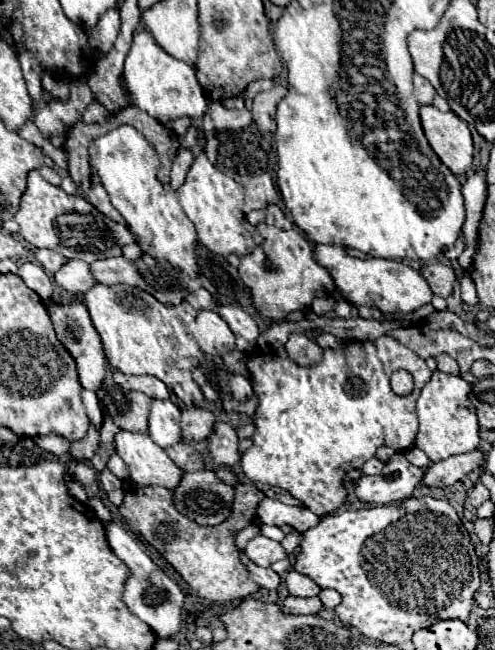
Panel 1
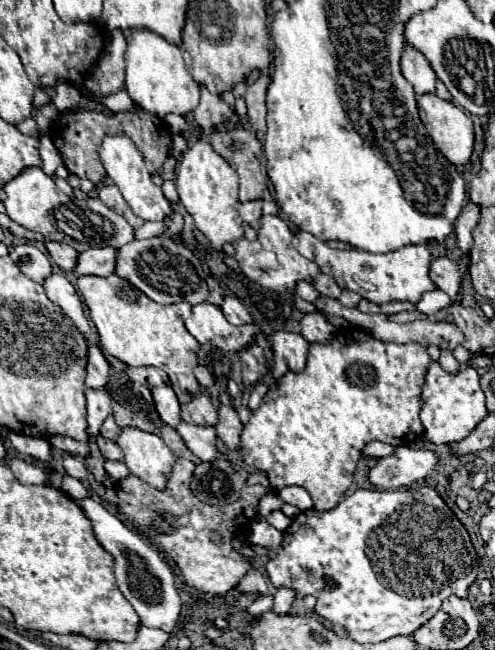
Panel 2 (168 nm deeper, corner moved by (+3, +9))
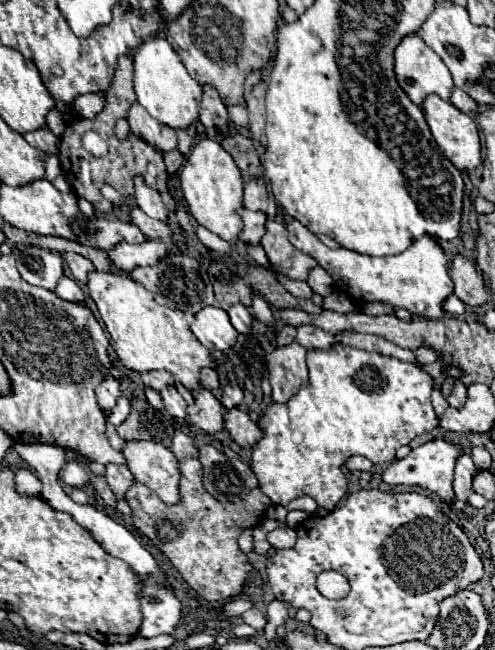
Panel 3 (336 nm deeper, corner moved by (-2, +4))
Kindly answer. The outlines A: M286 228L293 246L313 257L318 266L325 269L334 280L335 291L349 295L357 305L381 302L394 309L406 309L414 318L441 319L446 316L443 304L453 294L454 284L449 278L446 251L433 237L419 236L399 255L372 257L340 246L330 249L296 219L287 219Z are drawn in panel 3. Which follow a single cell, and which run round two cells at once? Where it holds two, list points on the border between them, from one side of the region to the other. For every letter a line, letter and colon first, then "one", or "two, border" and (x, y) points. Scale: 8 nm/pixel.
A: one

